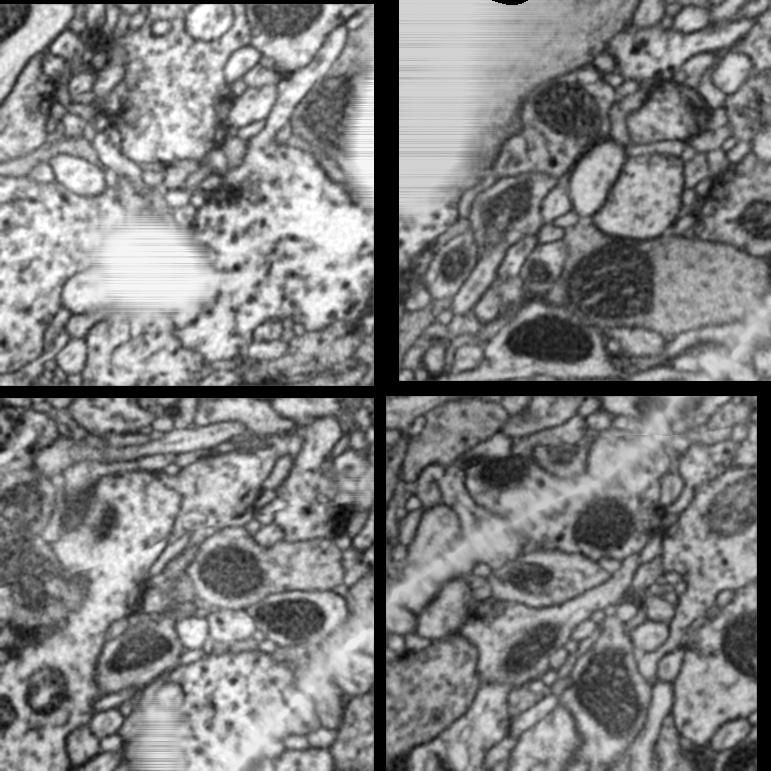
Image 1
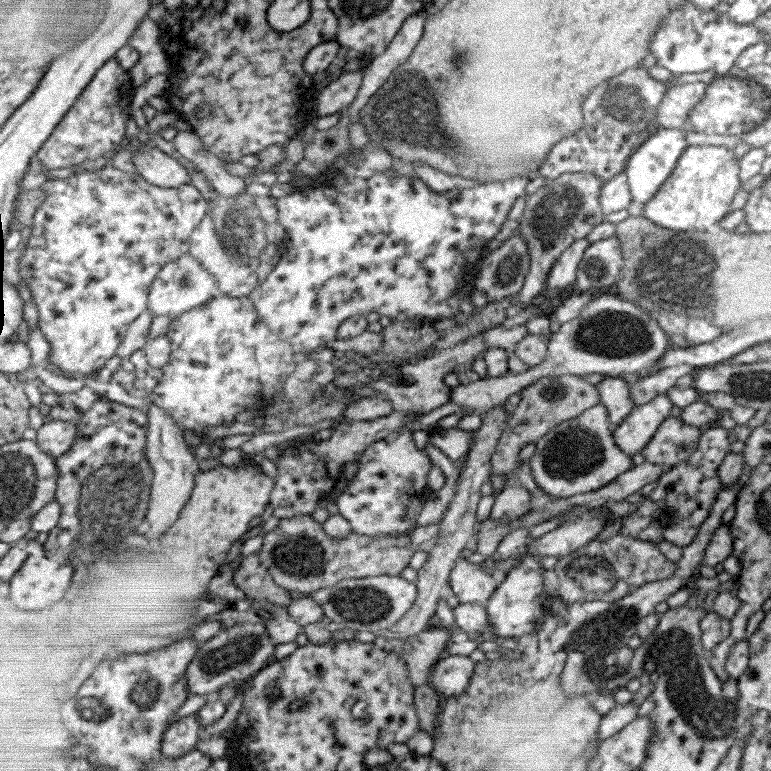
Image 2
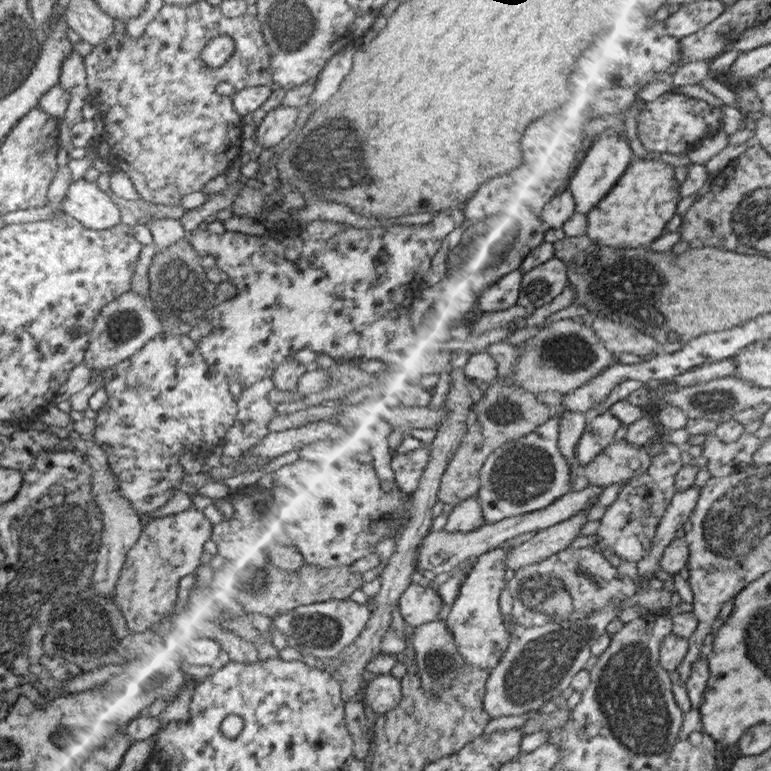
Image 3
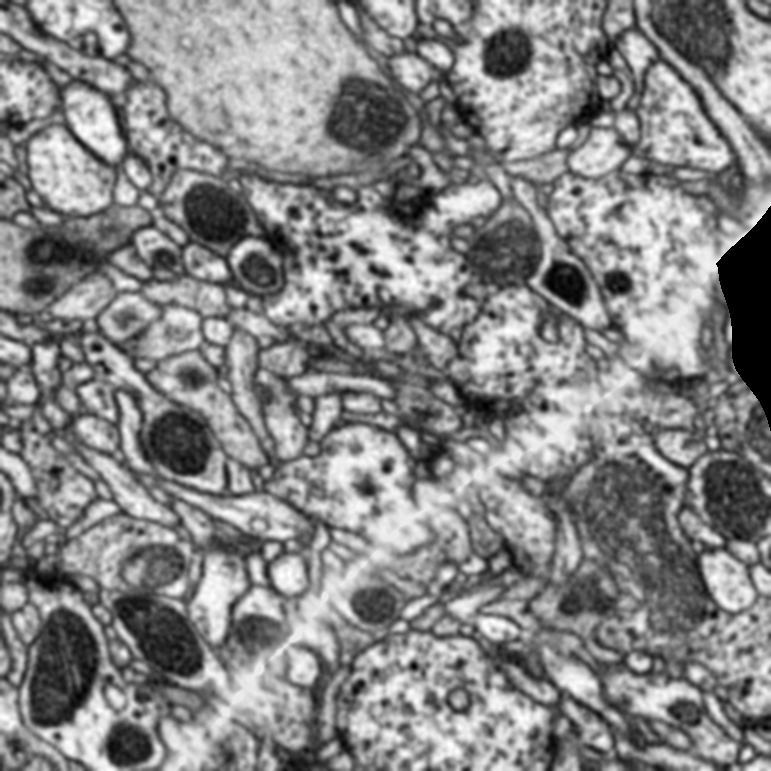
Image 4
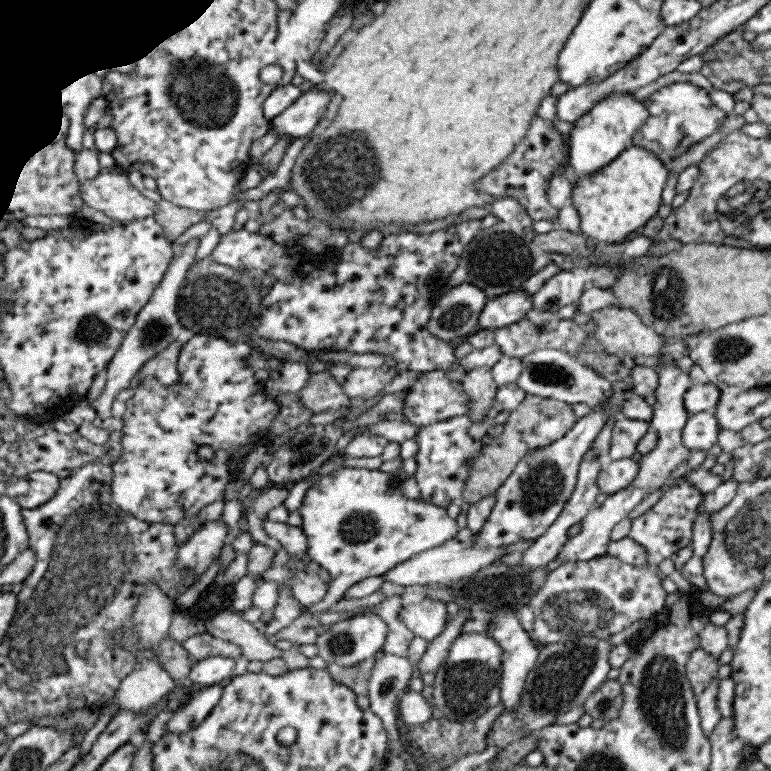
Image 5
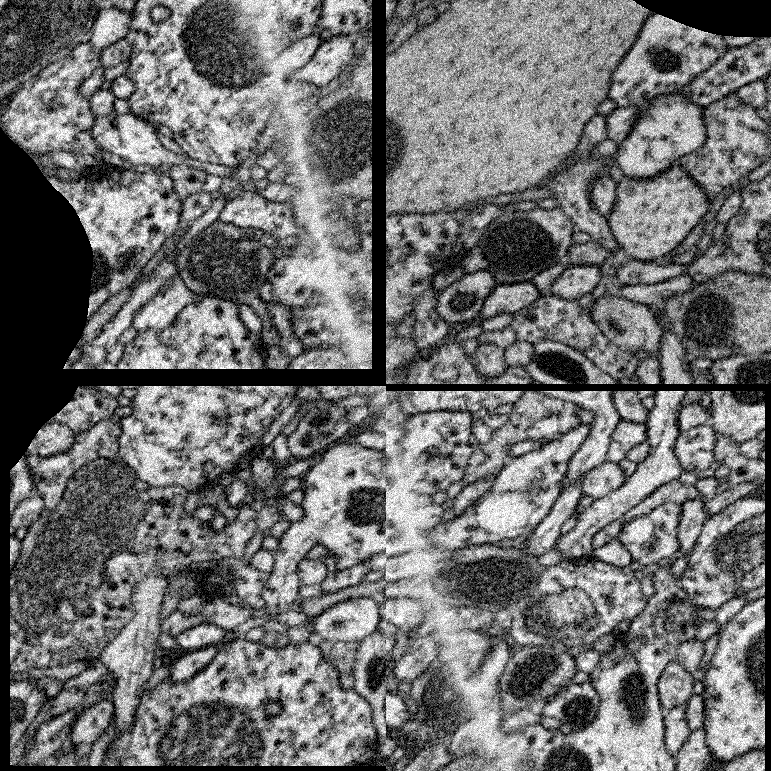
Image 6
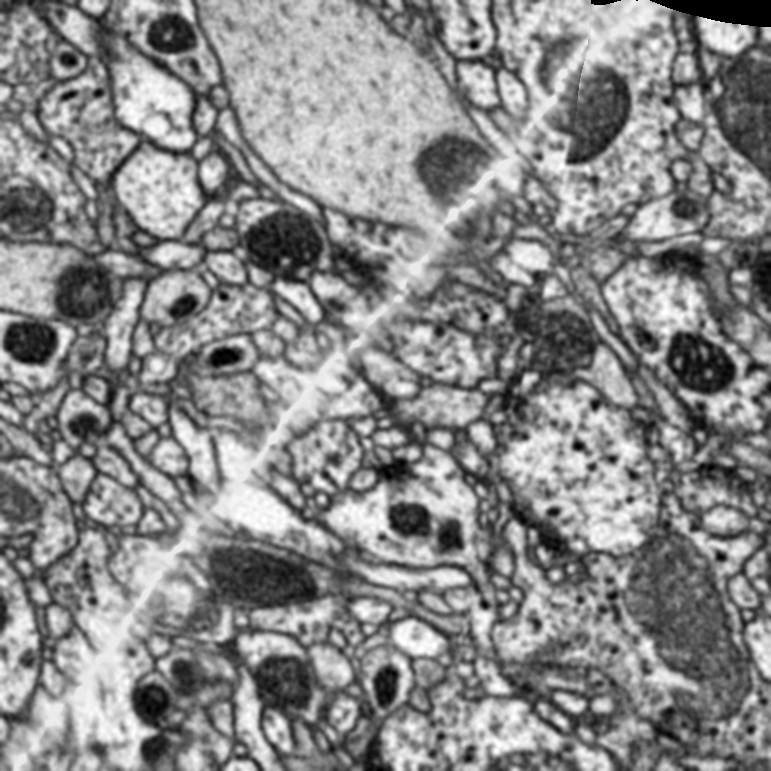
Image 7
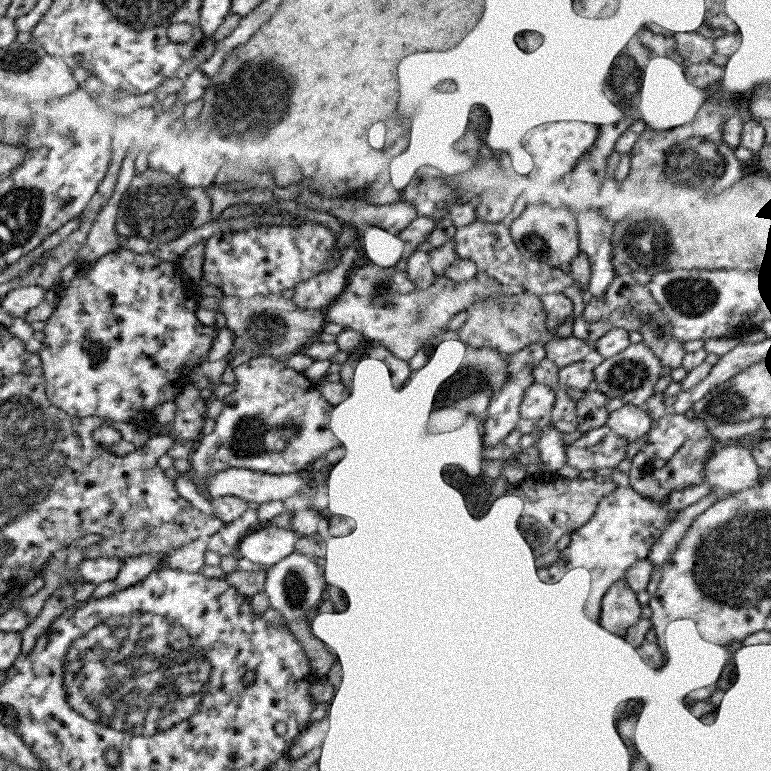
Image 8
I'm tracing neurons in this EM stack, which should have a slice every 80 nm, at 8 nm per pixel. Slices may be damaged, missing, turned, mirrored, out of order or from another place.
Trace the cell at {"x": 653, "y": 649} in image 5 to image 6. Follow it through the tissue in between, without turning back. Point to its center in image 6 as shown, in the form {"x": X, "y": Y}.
{"x": 625, "y": 747}

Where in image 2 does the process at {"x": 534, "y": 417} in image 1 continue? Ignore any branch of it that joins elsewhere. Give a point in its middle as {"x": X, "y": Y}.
{"x": 641, "y": 392}

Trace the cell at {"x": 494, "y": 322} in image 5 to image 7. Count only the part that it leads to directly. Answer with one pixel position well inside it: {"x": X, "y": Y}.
{"x": 298, "y": 294}

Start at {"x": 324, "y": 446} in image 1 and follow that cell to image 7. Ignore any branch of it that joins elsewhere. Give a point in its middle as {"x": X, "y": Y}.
{"x": 421, "y": 515}

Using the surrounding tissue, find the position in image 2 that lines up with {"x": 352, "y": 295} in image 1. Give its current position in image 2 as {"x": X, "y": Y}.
{"x": 439, "y": 285}

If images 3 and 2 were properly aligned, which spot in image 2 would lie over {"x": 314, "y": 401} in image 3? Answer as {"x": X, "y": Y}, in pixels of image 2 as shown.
{"x": 373, "y": 363}

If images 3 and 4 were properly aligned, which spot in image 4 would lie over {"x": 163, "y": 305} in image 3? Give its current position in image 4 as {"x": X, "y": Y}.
{"x": 524, "y": 257}

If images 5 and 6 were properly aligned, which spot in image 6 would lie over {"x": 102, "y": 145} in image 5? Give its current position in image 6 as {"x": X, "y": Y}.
{"x": 127, "y": 90}

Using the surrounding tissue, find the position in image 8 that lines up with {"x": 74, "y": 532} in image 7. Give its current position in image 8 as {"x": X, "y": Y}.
{"x": 630, "y": 484}

